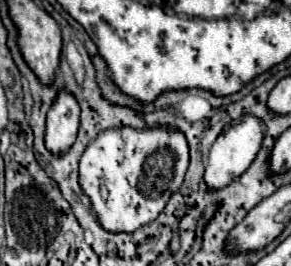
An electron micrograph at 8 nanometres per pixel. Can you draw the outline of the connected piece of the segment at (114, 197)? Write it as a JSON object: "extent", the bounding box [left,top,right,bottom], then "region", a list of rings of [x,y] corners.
{"extent":[79,127,189,233],"region":[[[165,127],[137,131],[109,129],[97,135],[79,161],[79,185],[91,201],[97,223],[109,233],[133,233],[157,219],[169,197],[181,187],[189,165],[189,147],[179,131]]]}

